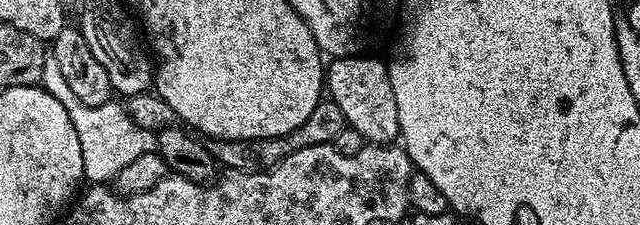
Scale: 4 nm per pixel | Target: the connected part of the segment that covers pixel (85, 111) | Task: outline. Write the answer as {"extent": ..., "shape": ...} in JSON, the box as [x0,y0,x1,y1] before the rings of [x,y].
{"extent":[40,48,157,184],"shape":[[[50,48],[44,51],[40,81],[40,86],[57,98],[71,115],[78,142],[81,143],[84,177],[87,181],[92,180],[90,182],[94,184],[113,181],[132,161],[157,149],[153,131],[138,126],[127,109],[121,103],[117,103],[119,101],[111,100],[98,107],[87,107],[84,103],[78,102],[74,90],[67,85],[66,78],[63,77],[58,58]]]}

